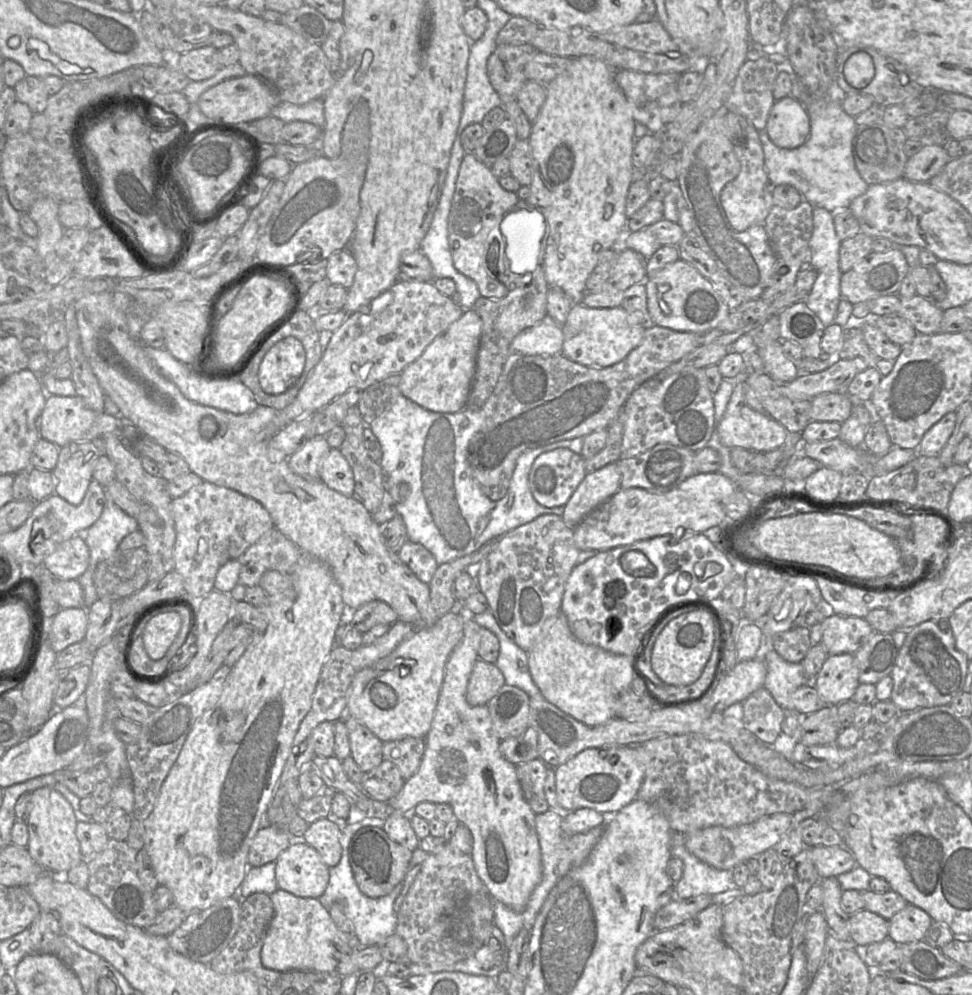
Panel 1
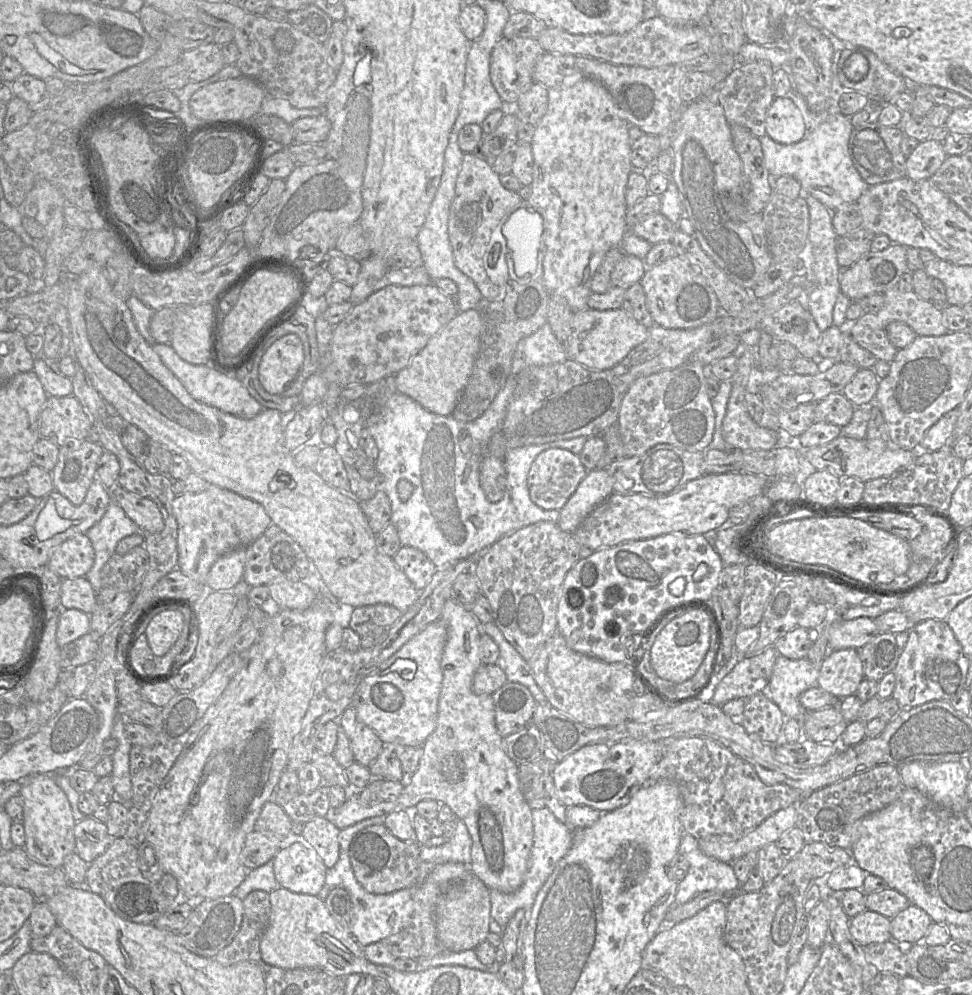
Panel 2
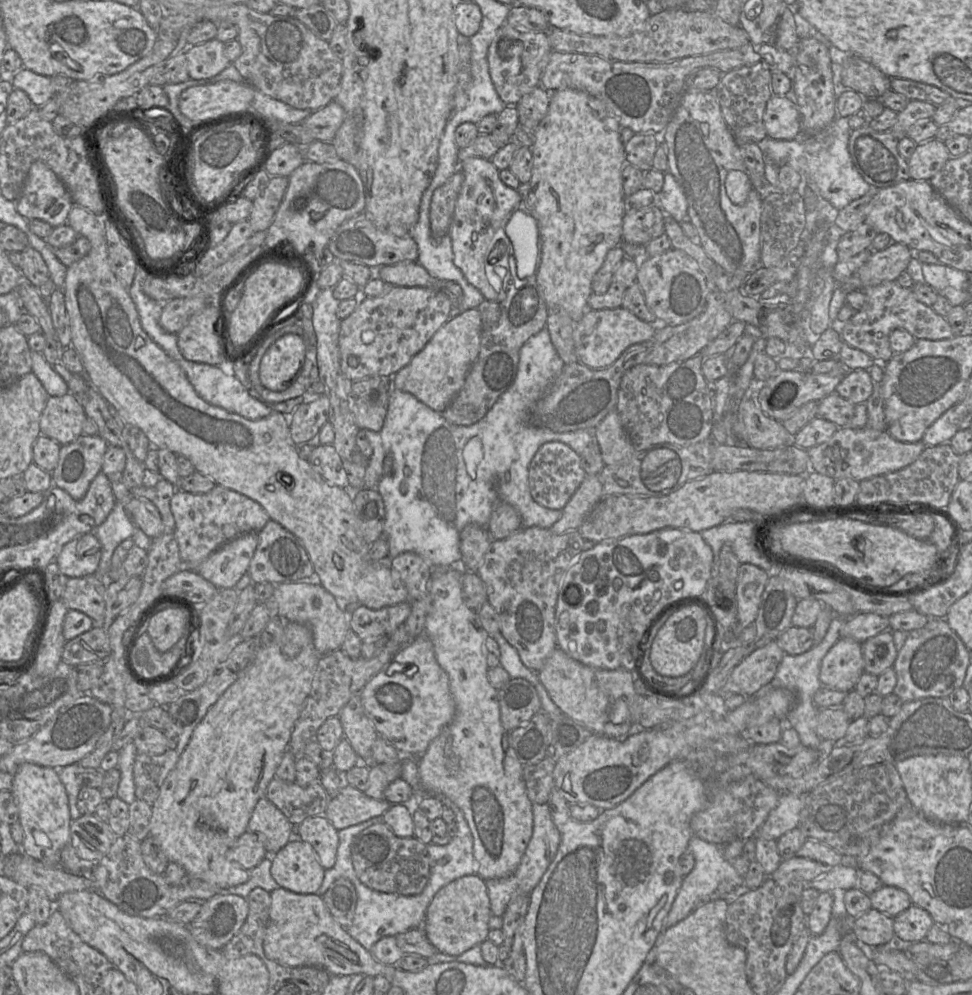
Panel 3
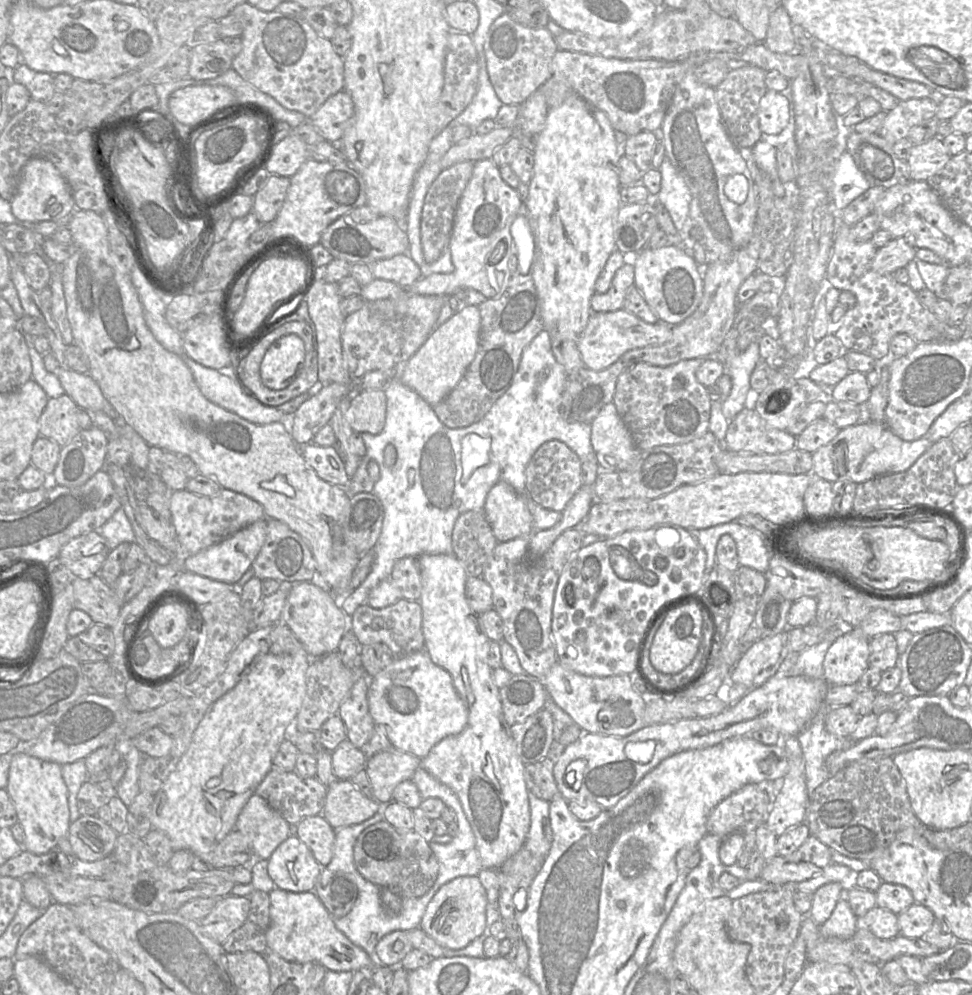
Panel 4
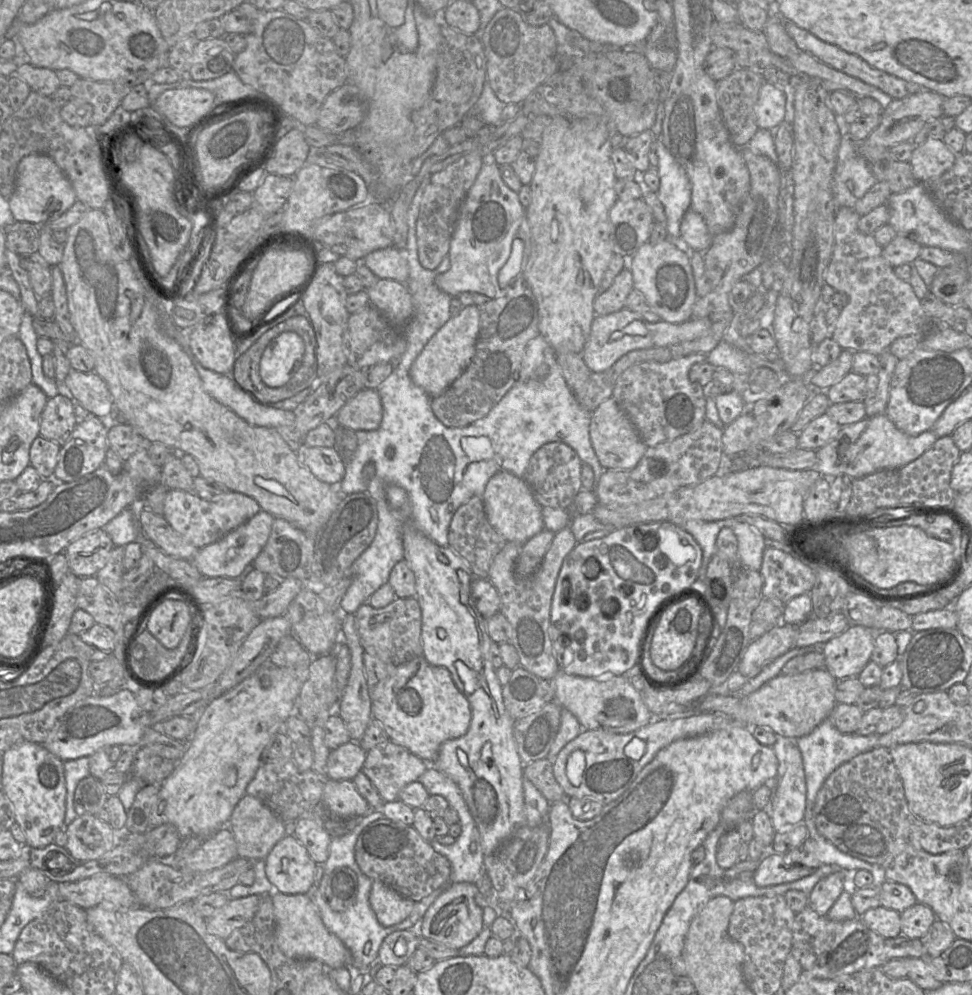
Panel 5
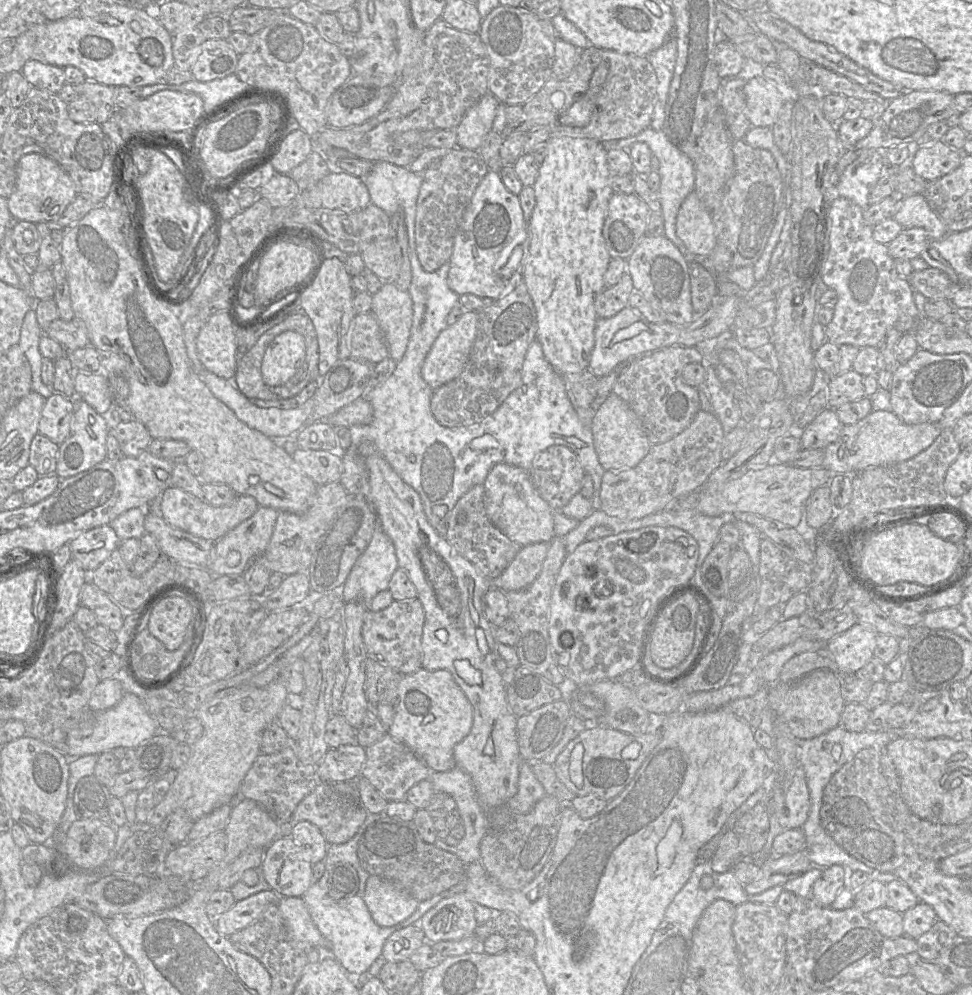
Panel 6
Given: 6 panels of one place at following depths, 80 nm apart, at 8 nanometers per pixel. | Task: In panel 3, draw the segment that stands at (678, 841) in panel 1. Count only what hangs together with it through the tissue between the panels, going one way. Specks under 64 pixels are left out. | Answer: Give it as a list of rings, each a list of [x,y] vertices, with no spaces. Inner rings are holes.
[[[693,836],[689,841],[687,851],[693,854],[695,865],[691,872],[683,878],[682,885],[677,892],[672,907],[664,919],[664,928],[671,927],[683,920],[699,905],[716,899],[724,899],[731,903],[751,890],[744,885],[744,877],[738,874],[732,861],[725,859],[723,846]],[[722,881],[728,881],[736,886],[736,888],[730,893],[720,893],[718,892],[718,885]]]

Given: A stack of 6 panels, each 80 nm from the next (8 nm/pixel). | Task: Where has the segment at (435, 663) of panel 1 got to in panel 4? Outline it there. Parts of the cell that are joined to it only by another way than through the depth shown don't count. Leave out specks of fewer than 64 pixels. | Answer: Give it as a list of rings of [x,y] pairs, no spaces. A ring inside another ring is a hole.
[[[425,649],[394,657],[390,665],[369,678],[368,705],[375,724],[385,727],[392,746],[421,759],[442,739],[460,733],[468,721],[468,707],[456,691],[450,673],[433,663]]]

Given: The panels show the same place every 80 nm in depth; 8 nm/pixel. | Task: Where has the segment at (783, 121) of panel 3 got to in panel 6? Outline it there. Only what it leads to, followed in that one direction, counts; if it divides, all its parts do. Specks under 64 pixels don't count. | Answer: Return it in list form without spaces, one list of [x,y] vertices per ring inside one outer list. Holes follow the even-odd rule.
[[[763,75],[750,78],[744,88],[746,116],[753,127],[772,127],[783,105],[776,83]]]

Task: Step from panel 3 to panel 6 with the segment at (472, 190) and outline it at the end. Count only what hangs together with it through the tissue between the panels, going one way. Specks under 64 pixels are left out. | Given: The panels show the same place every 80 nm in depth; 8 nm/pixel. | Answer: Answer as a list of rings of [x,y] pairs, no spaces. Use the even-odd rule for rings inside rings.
[[[488,170],[477,186],[457,229],[449,259],[448,286],[457,295],[475,294],[494,300],[511,293],[523,280],[525,264],[519,264],[511,276],[502,276],[501,269],[512,251],[527,239],[527,222],[519,197],[503,184],[499,172]]]

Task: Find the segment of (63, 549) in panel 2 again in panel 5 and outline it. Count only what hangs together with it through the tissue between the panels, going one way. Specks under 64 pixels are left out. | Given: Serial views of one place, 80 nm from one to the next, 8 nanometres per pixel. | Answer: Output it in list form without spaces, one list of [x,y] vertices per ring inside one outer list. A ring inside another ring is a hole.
[[[104,529],[81,536],[64,551],[70,572],[77,577],[95,576],[109,560],[114,547]]]

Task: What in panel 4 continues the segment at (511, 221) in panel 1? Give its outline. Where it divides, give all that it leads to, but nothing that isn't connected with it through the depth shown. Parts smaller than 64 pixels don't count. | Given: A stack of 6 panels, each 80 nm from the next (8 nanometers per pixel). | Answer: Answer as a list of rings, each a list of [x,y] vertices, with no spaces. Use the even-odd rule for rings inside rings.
[[[518,215],[511,227],[510,232],[517,248],[518,272],[527,275],[535,252],[534,235],[527,217]]]

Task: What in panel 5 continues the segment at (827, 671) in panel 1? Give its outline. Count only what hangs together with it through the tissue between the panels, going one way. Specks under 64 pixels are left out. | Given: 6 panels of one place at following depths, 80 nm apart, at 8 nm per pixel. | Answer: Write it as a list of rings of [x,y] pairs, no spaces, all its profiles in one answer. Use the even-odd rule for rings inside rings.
[[[850,625],[843,633],[831,638],[821,646],[825,658],[824,668],[838,681],[857,677],[867,663],[871,661],[875,632],[864,626]]]

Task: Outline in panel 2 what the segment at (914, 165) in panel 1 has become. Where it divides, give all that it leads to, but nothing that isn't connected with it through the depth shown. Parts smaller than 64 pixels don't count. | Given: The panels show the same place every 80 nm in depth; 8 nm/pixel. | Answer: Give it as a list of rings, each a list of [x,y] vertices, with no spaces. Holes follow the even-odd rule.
[[[927,139],[906,160],[907,176],[912,180],[928,180],[947,158],[943,142]]]

